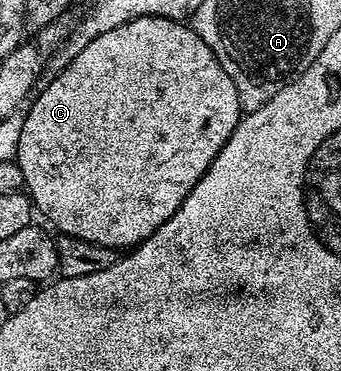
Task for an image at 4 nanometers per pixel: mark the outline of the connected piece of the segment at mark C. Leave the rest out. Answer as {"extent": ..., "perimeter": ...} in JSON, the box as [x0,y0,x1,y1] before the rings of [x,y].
{"extent":[16,16,243,250],"perimeter":[[[162,16],[135,18],[123,26],[115,26],[115,30],[107,30],[107,34],[99,34],[99,38],[83,46],[83,50],[75,54],[73,61],[56,74],[58,76],[45,89],[42,87],[32,97],[33,105],[29,109],[26,107],[23,112],[16,162],[20,170],[23,170],[24,191],[33,201],[34,209],[40,215],[42,212],[58,228],[56,230],[58,233],[83,238],[99,246],[132,250],[138,244],[142,244],[148,236],[155,234],[155,230],[159,230],[159,226],[163,226],[163,222],[167,222],[167,218],[171,218],[171,214],[179,210],[183,198],[191,194],[195,182],[199,182],[199,178],[207,174],[211,162],[215,162],[227,138],[231,138],[235,126],[243,115],[239,94],[235,90],[235,82],[231,82],[227,70],[219,66],[219,58],[215,58],[211,46],[207,46],[207,42],[199,38],[199,34],[192,26],[180,20],[168,20]]]}

